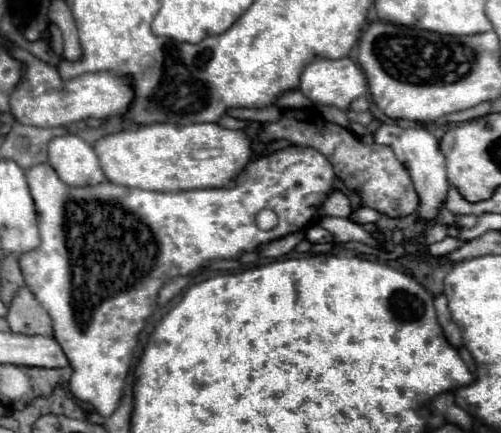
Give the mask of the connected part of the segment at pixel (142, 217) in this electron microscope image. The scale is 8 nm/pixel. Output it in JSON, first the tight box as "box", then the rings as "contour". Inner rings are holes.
{"box":[18,147,334,417],"contour":[[[286,147],[286,149],[280,149],[268,157],[262,157],[262,159],[256,159],[252,163],[248,163],[242,173],[238,175],[238,181],[236,185],[232,187],[222,187],[222,189],[194,189],[194,191],[178,191],[178,193],[158,193],[158,191],[144,191],[144,189],[130,189],[130,187],[122,187],[122,185],[114,185],[110,181],[104,181],[100,185],[94,185],[94,187],[68,187],[64,185],[56,171],[48,165],[48,163],[40,163],[40,165],[34,165],[30,169],[26,169],[26,181],[28,181],[28,187],[30,187],[30,193],[32,193],[32,199],[34,199],[34,207],[36,207],[36,215],[38,215],[38,229],[40,229],[40,245],[28,253],[22,253],[18,257],[20,261],[20,269],[22,269],[22,275],[24,275],[24,281],[26,285],[30,287],[30,291],[34,293],[34,297],[38,299],[38,303],[46,309],[46,313],[50,315],[52,319],[52,329],[54,329],[54,339],[58,341],[58,345],[62,347],[64,355],[68,357],[70,361],[70,367],[72,367],[72,377],[70,377],[70,391],[76,399],[80,401],[88,401],[96,407],[96,411],[104,417],[110,417],[122,397],[122,387],[124,387],[124,381],[126,381],[126,375],[128,375],[128,369],[132,365],[132,357],[134,357],[134,349],[138,345],[138,335],[140,331],[144,329],[144,323],[146,319],[150,317],[152,313],[152,303],[156,303],[156,297],[158,297],[158,291],[160,287],[170,281],[172,277],[178,277],[178,275],[184,275],[184,273],[194,273],[198,271],[200,267],[204,267],[208,261],[212,259],[236,259],[240,253],[244,251],[254,251],[258,245],[262,243],[270,243],[270,241],[276,241],[276,239],[282,239],[302,227],[306,227],[310,223],[310,219],[314,217],[316,213],[316,205],[320,207],[324,203],[324,199],[328,197],[330,193],[330,187],[334,183],[334,169],[330,165],[330,161],[318,153],[316,149],[310,149],[310,147]],[[86,197],[116,197],[116,207],[114,205],[106,205],[106,203],[98,203],[98,201],[88,201]],[[262,209],[272,209],[280,223],[270,229],[270,231],[262,231],[258,229],[256,225],[256,215],[258,211]]]}

